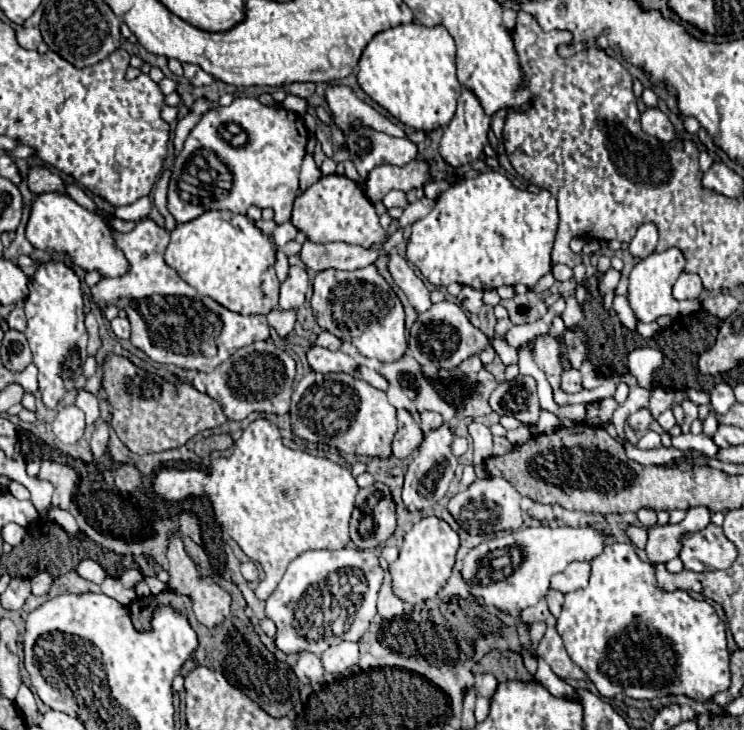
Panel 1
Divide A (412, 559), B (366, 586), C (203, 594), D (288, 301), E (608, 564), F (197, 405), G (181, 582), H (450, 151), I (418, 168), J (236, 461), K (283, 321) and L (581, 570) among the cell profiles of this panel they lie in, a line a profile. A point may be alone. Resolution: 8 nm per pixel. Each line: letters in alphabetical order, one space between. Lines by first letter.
A
B
C G
D
E
F
H
I
J
K
L

